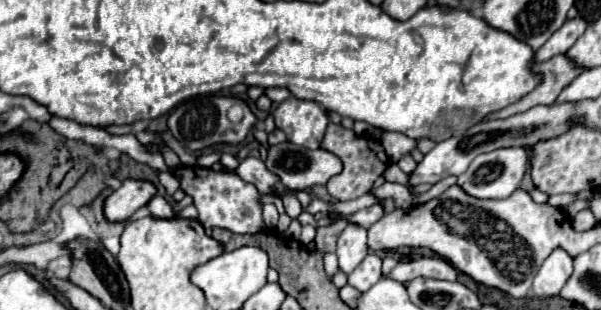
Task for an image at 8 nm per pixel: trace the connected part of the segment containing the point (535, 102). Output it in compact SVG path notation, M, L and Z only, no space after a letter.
M565 54L563 56L555 56L547 62L541 62L541 64L535 64L533 66L535 72L541 72L543 74L543 82L527 96L523 96L519 102L487 116L489 118L507 118L507 116L513 116L517 112L525 112L533 106L539 106L539 104L553 104L557 100L557 96L561 94L561 90L565 86L569 86L581 72L583 68L575 66L575 62L571 62L571 58L567 58Z

